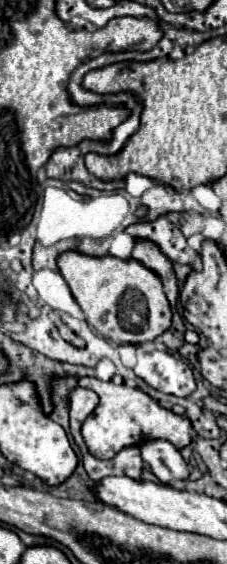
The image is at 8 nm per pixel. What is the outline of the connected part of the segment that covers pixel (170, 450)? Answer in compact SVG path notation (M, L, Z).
M145 440L141 444L141 458L149 464L151 472L159 478L159 482L167 484L169 480L183 480L189 476L187 462L181 452L169 440Z

